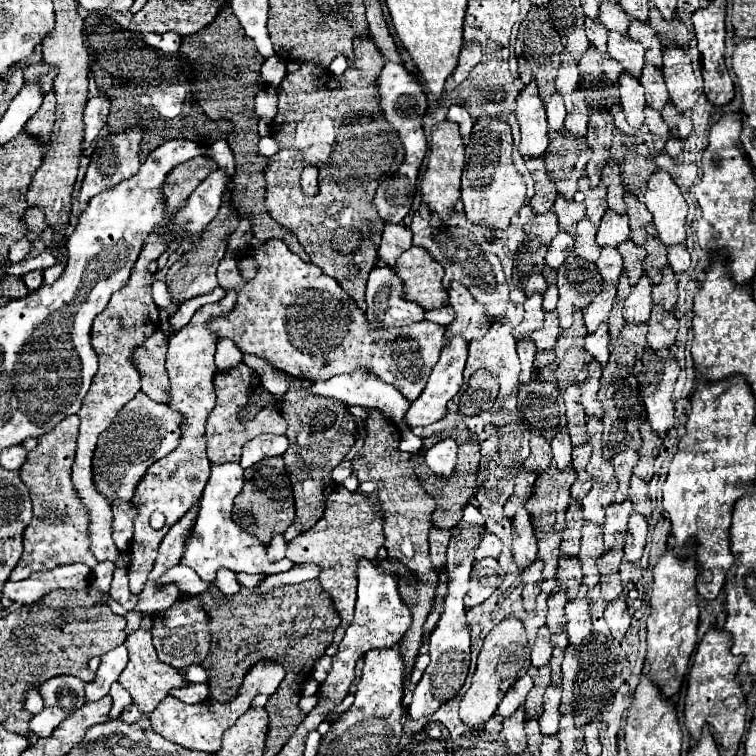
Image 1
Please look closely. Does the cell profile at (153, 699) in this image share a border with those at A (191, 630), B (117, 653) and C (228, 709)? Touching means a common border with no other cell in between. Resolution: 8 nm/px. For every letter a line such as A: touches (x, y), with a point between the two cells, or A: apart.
A: touches (155, 649)
B: touches (126, 664)
C: touches (158, 704)

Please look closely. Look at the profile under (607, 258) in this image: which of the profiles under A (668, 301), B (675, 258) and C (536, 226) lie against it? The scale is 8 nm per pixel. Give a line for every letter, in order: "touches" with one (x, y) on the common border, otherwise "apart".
A: apart
B: apart
C: apart

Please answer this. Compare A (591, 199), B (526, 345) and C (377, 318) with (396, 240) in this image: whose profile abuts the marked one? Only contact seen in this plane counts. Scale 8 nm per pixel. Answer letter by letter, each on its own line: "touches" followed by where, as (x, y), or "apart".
A: apart
B: apart
C: touches (385, 264)

